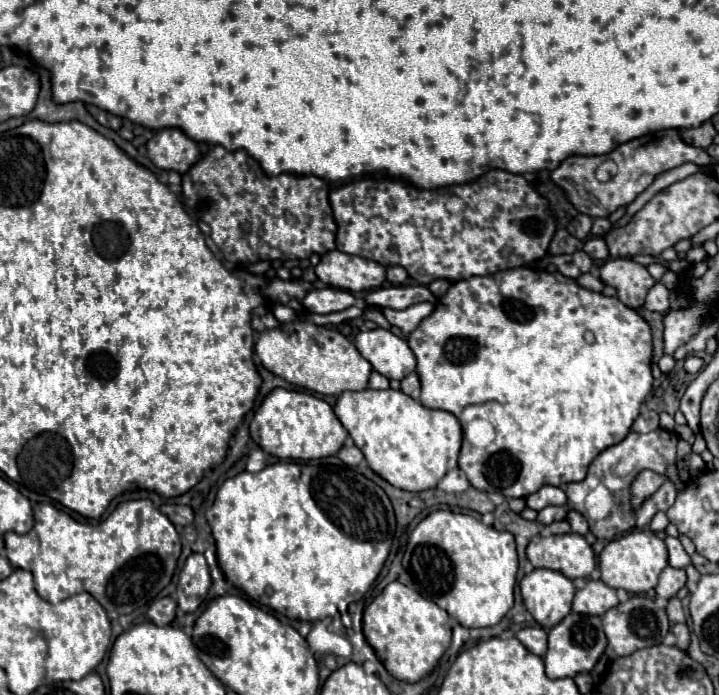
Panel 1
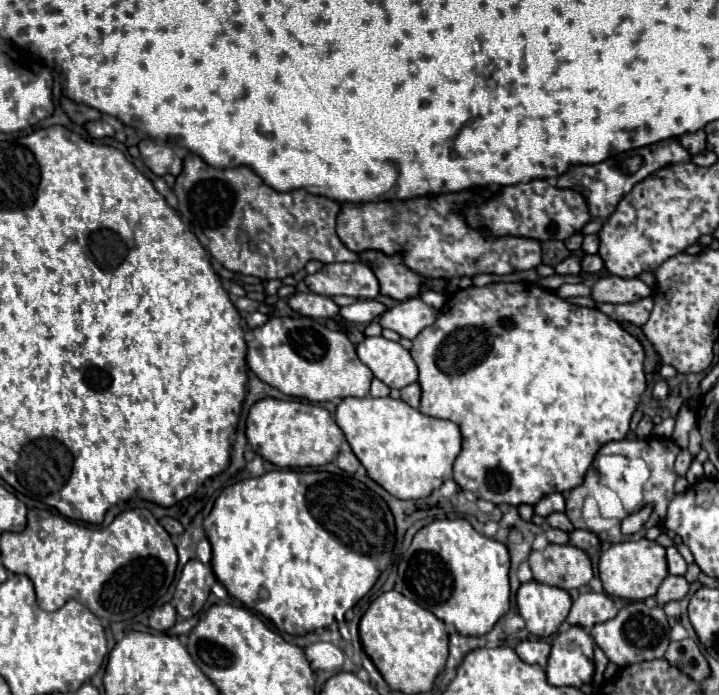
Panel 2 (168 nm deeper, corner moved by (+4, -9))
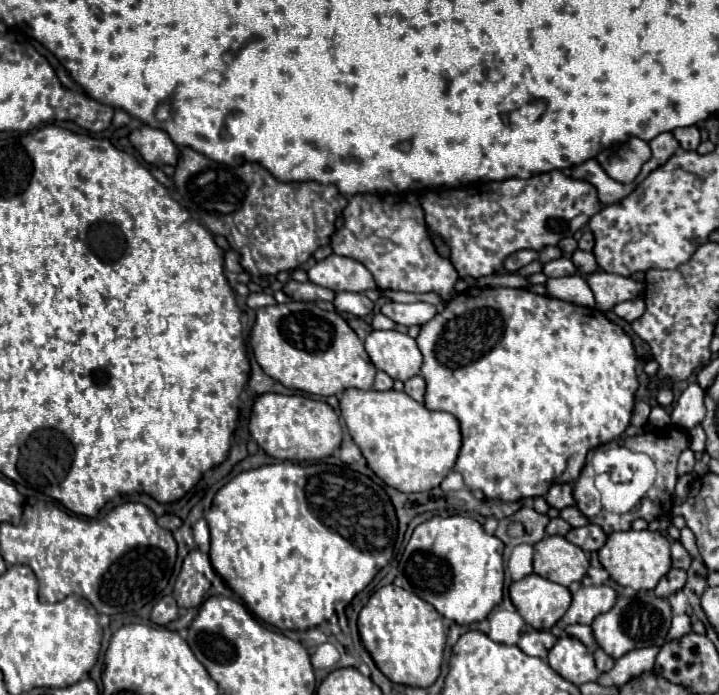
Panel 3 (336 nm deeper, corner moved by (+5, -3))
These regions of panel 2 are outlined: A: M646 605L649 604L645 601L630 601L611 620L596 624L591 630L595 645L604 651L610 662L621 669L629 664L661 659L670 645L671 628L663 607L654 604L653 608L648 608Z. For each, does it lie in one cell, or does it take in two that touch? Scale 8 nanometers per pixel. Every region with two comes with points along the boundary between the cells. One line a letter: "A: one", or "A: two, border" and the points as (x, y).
A: one

